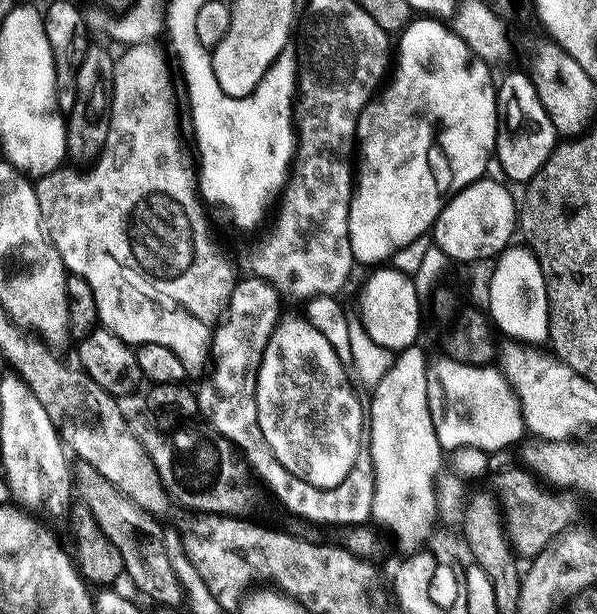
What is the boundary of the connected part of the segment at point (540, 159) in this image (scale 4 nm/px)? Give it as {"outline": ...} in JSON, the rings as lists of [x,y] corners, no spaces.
{"outline":[[[511,72],[503,80],[503,88],[497,92],[497,135],[495,137],[494,155],[497,164],[503,167],[506,179],[526,182],[532,180],[541,170],[541,166],[555,149],[557,133],[549,114],[545,114],[545,106],[541,106],[541,98],[537,98],[535,81],[523,72]]]}

